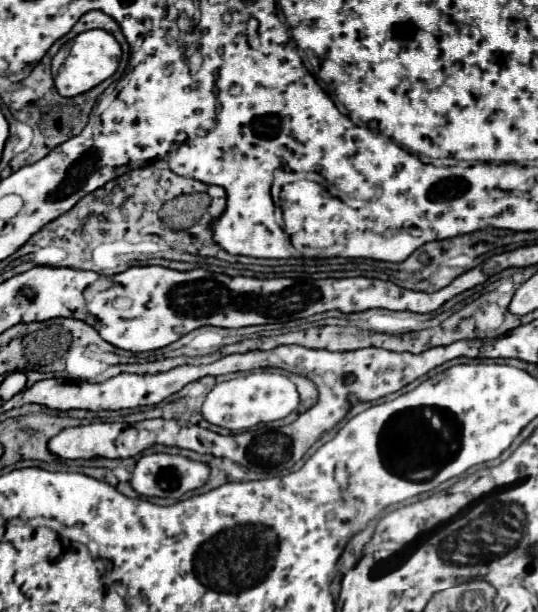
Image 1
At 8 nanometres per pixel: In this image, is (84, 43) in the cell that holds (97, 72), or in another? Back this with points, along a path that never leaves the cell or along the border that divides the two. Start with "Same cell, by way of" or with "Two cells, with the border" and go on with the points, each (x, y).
Same cell, by way of (93, 57)

